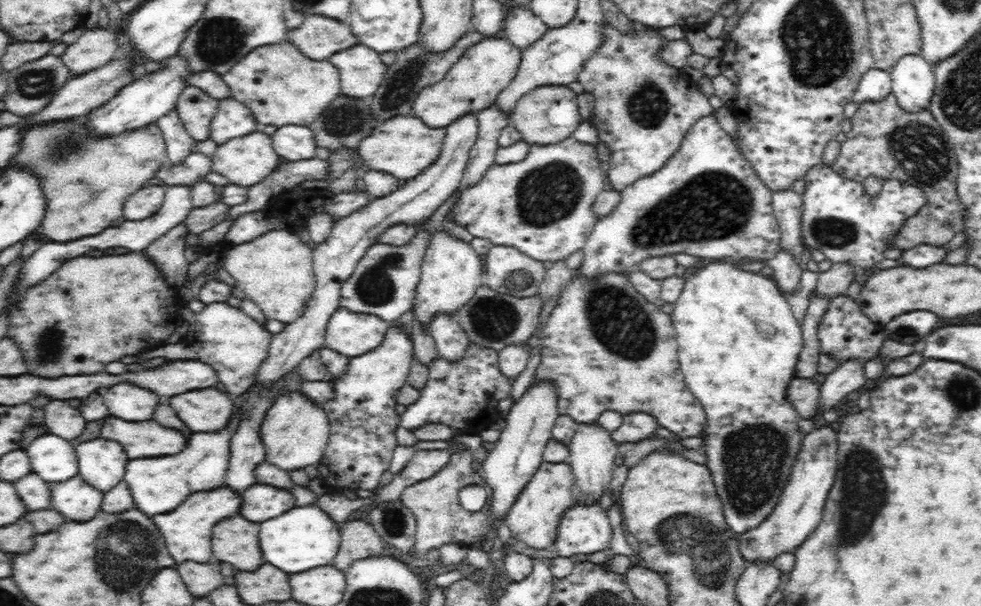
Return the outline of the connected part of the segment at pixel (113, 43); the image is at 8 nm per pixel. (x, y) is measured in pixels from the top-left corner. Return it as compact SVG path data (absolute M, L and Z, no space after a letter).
M107 28L86 31L76 42L67 46L60 56L74 76L83 75L108 64L120 51L117 34Z

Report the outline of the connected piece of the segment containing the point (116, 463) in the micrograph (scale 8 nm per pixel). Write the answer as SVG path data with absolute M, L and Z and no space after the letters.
M96 437L89 441L75 444L78 459L78 472L90 486L108 492L118 482L122 482L128 456L122 452L120 444L113 440L102 440Z

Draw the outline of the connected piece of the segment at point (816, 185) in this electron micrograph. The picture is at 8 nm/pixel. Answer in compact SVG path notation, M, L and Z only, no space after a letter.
M823 161L809 170L804 178L808 188L803 196L801 236L806 248L818 249L825 258L834 262L852 260L856 266L856 280L868 282L872 276L866 274L876 262L884 260L882 252L888 250L888 240L896 230L903 230L906 220L916 216L927 207L928 192L904 181L884 181L878 197L870 197L864 191L862 182L837 172L833 166Z

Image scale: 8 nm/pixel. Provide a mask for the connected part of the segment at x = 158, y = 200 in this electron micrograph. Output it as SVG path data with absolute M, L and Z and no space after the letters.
M164 185L149 186L134 192L126 200L123 216L125 220L144 220L158 212L165 202L166 188Z

